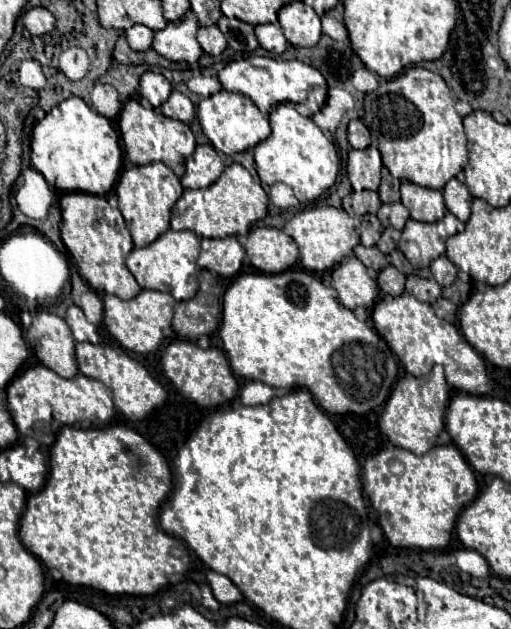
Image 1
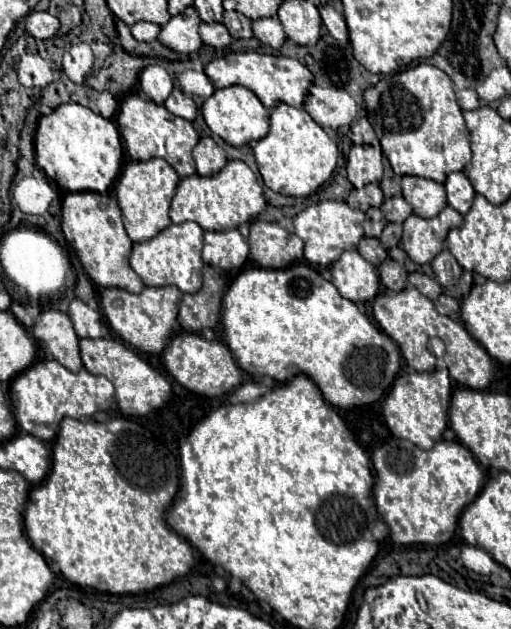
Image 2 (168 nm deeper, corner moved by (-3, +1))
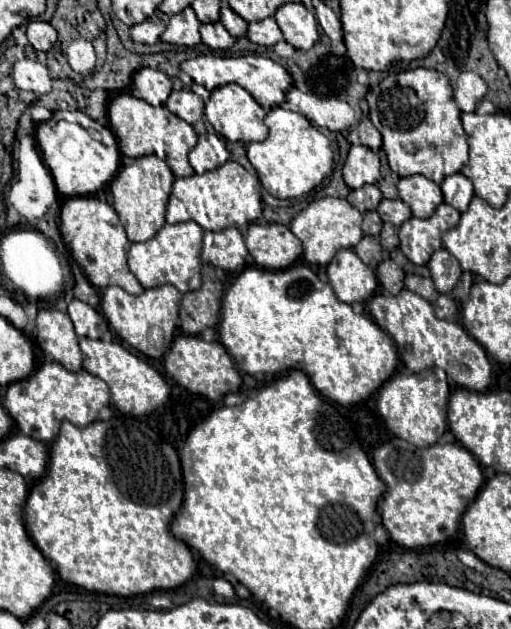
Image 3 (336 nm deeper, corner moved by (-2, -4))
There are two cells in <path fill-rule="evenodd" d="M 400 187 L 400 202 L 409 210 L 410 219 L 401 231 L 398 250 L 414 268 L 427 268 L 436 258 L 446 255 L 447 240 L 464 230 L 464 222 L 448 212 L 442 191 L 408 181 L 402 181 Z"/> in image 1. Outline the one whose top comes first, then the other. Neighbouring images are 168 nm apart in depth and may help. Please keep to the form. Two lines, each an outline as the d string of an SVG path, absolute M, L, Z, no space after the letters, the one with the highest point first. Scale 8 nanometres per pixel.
M402 181L400 187L400 202L409 210L410 219L430 223L442 220L448 212L442 191L408 181Z
M451 212L445 213L442 220L430 223L409 219L401 231L398 250L405 255L414 268L427 268L436 258L446 255L447 240L462 230L464 230L464 222L457 219Z

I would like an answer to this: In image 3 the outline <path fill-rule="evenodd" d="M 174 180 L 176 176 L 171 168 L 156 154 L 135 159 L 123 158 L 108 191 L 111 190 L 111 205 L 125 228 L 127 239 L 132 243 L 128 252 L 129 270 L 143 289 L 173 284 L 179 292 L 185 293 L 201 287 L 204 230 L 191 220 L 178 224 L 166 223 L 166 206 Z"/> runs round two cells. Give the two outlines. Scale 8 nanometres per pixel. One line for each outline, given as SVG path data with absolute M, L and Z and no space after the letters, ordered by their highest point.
M156 154L141 156L141 158L123 158L120 170L110 183L108 191L111 190L110 202L119 221L125 228L127 239L131 243L146 242L153 238L166 223L166 206L171 195L176 176L165 160L158 158Z
M191 220L178 224L163 224L158 232L146 242L132 243L128 252L129 270L139 280L143 289L173 284L179 292L185 293L201 287L200 276L204 230Z

